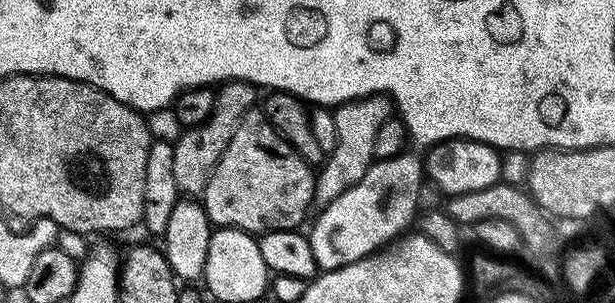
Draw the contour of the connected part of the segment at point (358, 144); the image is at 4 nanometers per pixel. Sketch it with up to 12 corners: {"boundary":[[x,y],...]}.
{"boundary":[[387,97],[334,110],[338,148],[316,175],[316,202],[342,196],[374,162]]}

